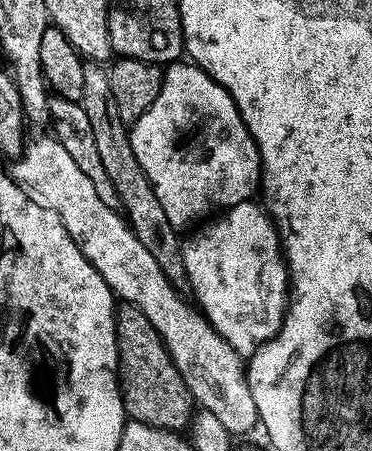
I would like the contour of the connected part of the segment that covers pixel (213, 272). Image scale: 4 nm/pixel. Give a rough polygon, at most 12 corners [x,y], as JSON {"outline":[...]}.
{"outline":[[254,201],[182,244],[216,333],[249,357],[292,298],[282,240]]}

